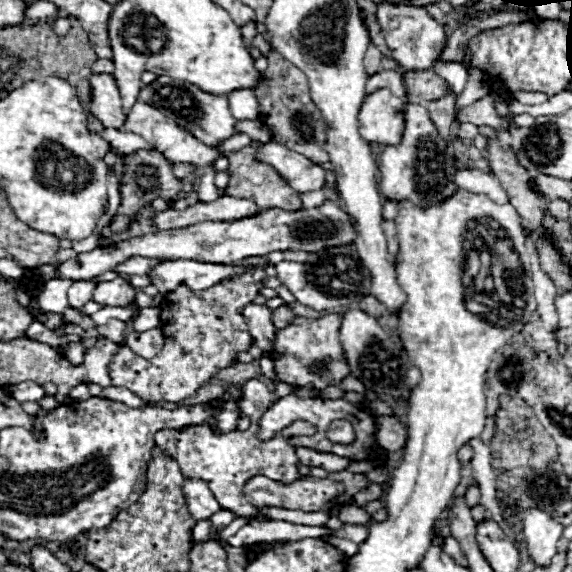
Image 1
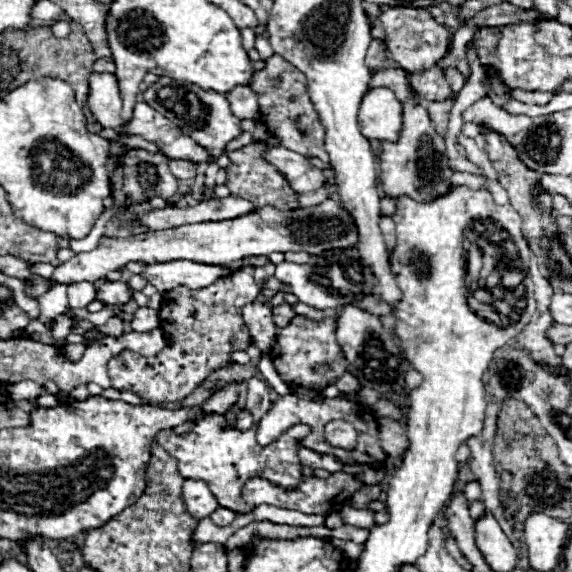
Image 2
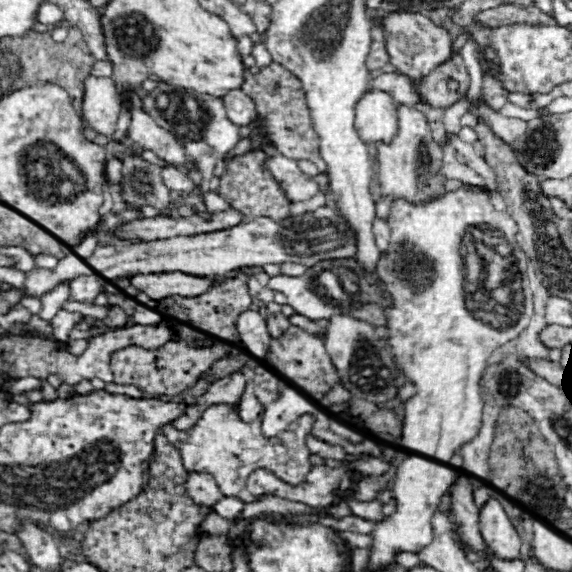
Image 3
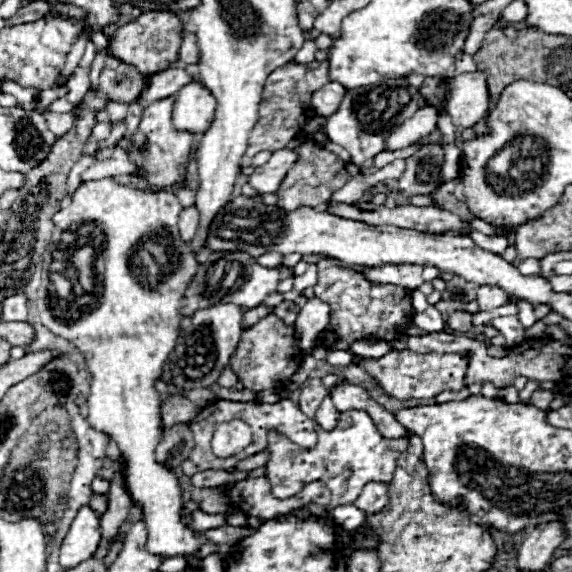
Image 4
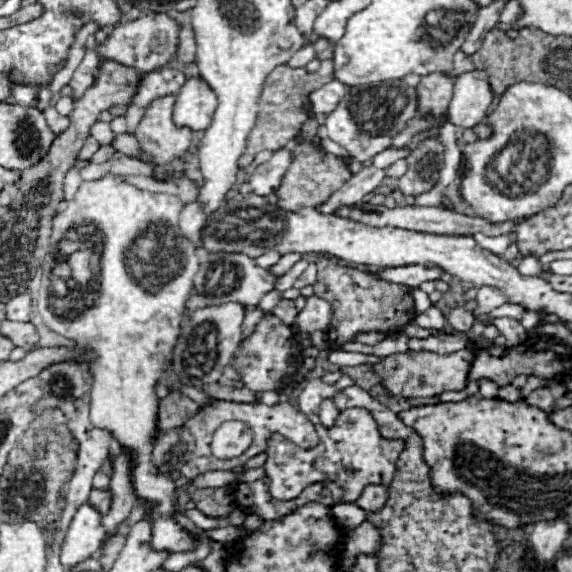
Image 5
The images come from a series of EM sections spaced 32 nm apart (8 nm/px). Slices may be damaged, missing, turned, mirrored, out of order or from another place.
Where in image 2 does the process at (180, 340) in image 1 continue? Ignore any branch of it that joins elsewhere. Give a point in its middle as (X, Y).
(203, 327)

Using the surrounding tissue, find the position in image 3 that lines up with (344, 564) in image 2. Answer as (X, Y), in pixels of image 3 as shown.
(349, 556)

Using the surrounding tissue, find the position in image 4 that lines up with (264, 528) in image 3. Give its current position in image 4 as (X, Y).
(312, 537)

